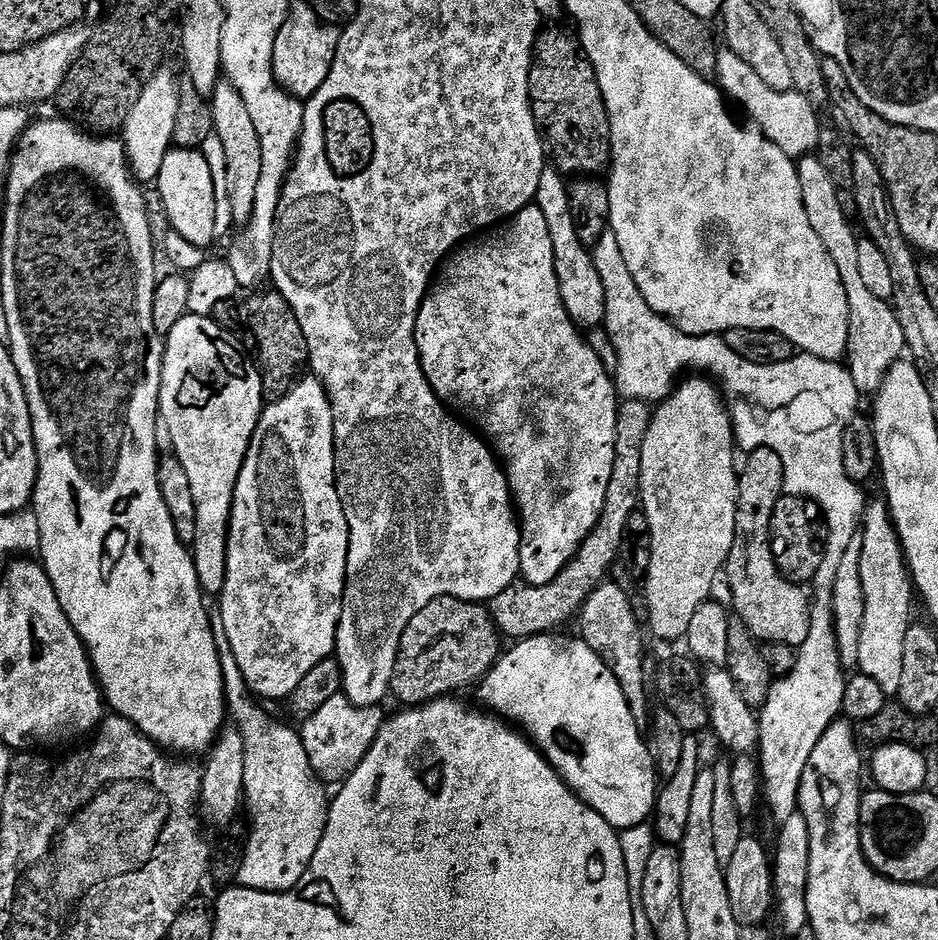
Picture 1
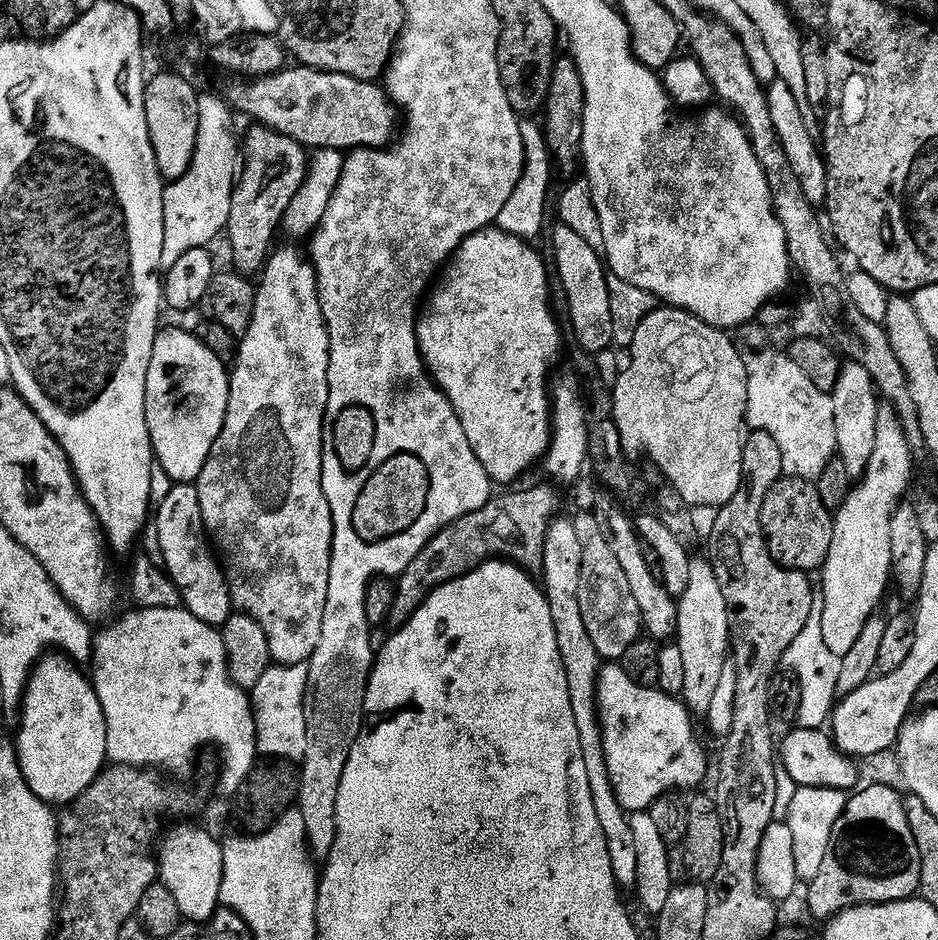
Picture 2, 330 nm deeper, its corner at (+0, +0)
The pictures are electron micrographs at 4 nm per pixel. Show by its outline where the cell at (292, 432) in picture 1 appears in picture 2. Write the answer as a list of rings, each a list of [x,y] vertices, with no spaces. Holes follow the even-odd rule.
[[[277,247],[269,256],[258,280],[254,318],[239,344],[240,353],[236,356],[237,368],[233,367],[230,372],[230,402],[226,410],[224,429],[222,434],[218,434],[218,442],[214,442],[210,450],[210,458],[206,458],[206,466],[202,466],[202,474],[194,482],[198,490],[198,502],[202,502],[204,530],[208,533],[208,539],[222,561],[224,577],[228,579],[235,611],[247,612],[258,622],[258,626],[262,626],[262,630],[266,630],[266,638],[270,641],[270,654],[275,663],[307,664],[322,638],[322,614],[326,610],[326,598],[330,590],[334,522],[330,514],[330,502],[326,502],[326,494],[322,490],[324,419],[326,418],[326,402],[330,398],[330,382],[328,381],[330,338],[320,305],[316,271],[311,259],[305,253],[303,256],[296,248]]]

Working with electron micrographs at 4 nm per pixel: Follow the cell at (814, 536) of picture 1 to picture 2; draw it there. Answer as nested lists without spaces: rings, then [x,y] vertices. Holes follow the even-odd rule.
[[[784,476],[766,494],[766,502],[762,506],[760,521],[764,531],[764,541],[768,543],[768,549],[772,557],[782,567],[790,568],[793,572],[812,574],[812,571],[823,569],[826,558],[830,554],[830,542],[834,542],[834,526],[832,525],[834,512],[822,502],[817,485],[811,480],[803,480],[797,476]]]

